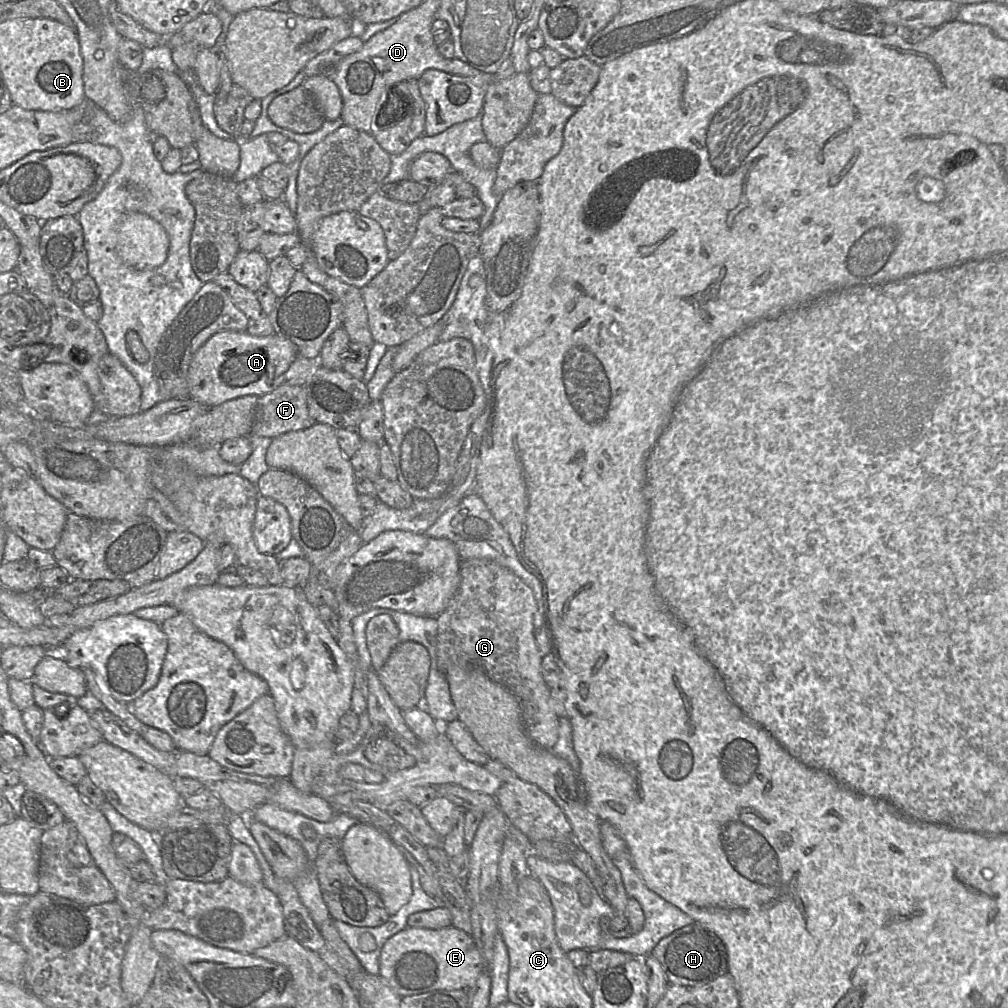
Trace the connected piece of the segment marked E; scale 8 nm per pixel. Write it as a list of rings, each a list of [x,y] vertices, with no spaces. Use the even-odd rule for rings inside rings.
[[[449,926],[442,929],[406,927],[389,938],[379,957],[380,977],[400,997],[439,990],[466,990],[485,971],[485,961],[474,939]]]

